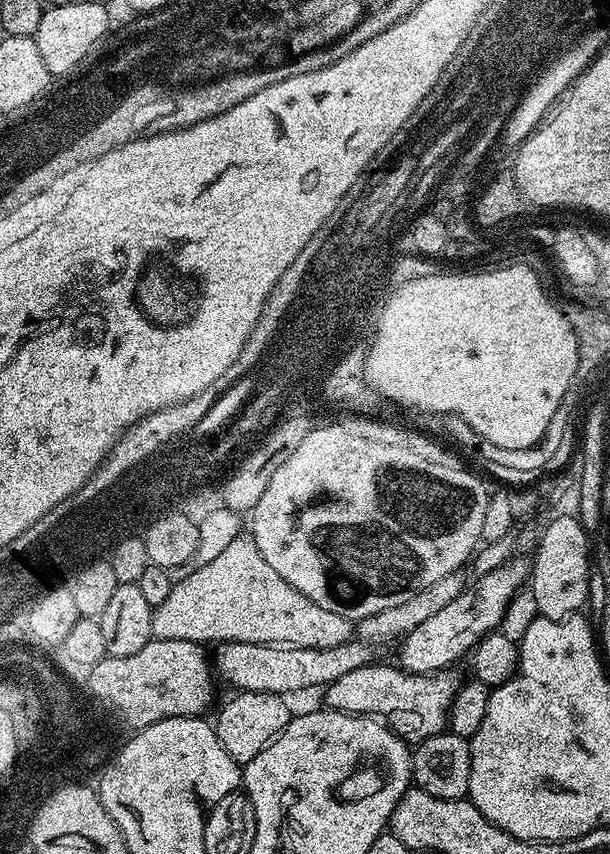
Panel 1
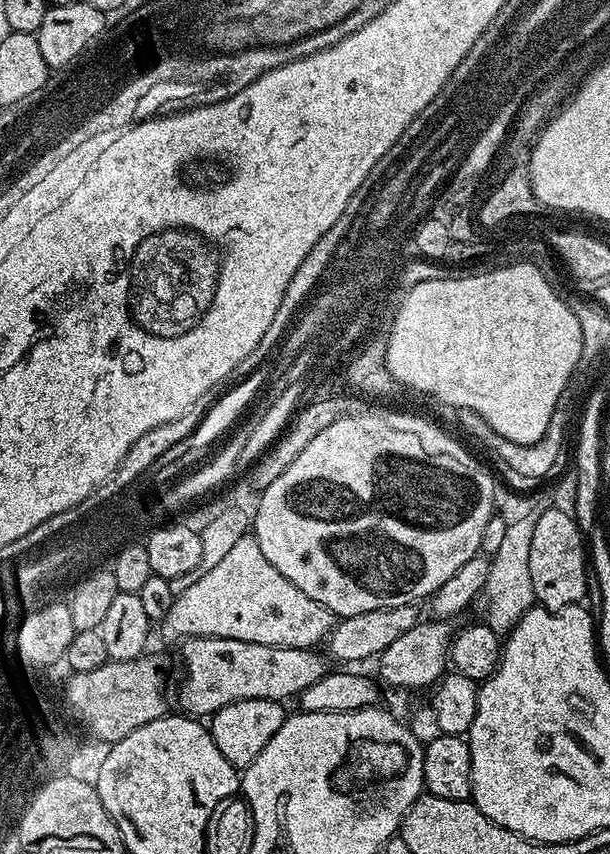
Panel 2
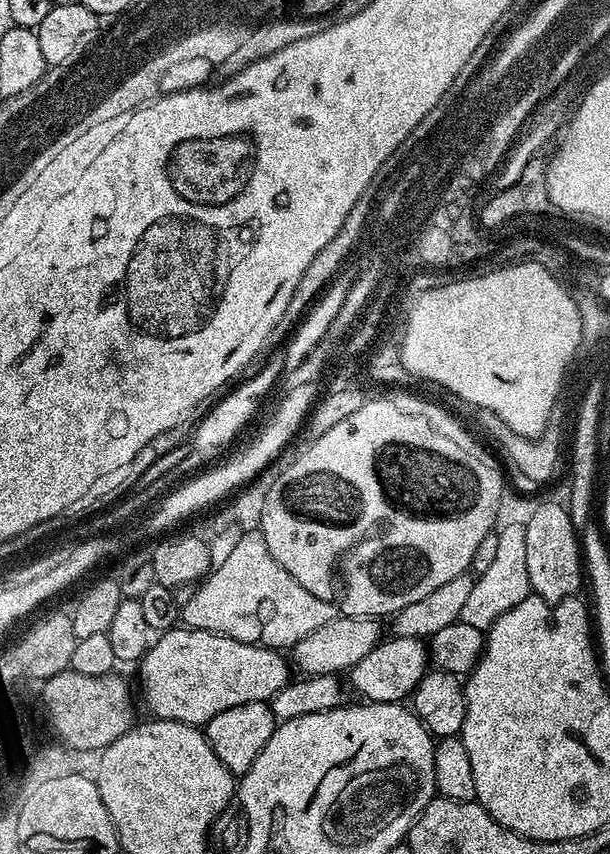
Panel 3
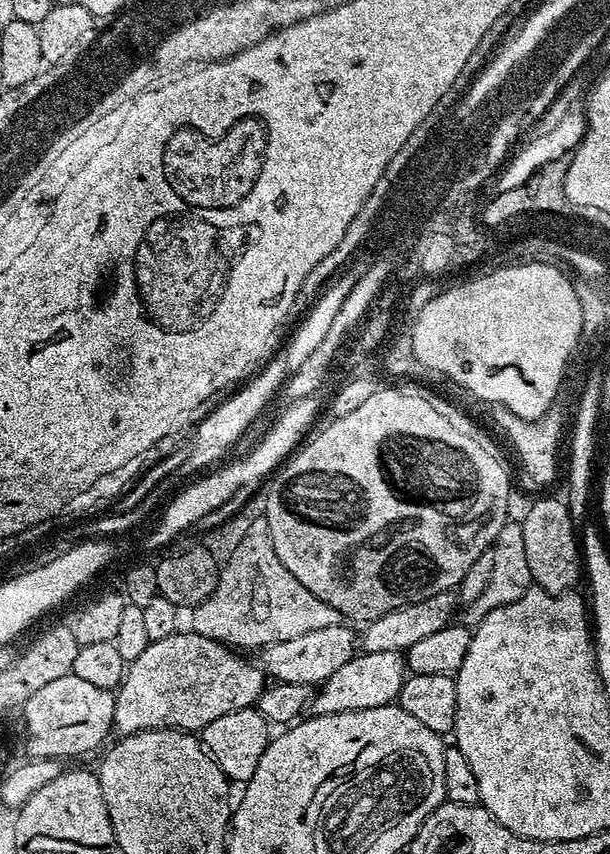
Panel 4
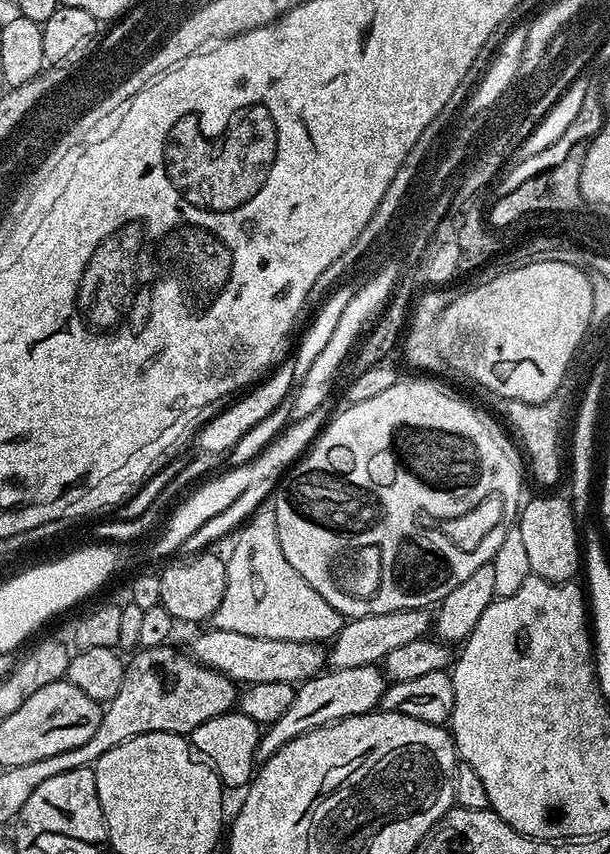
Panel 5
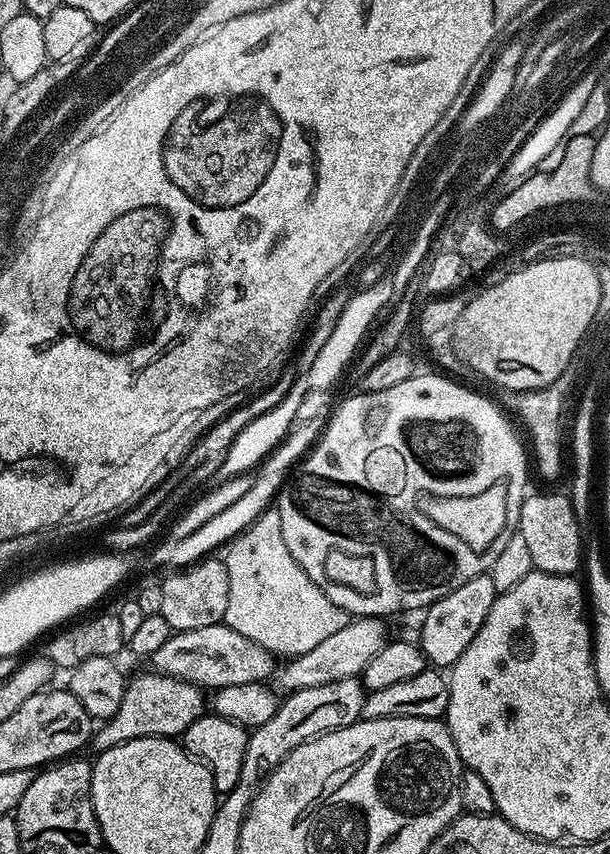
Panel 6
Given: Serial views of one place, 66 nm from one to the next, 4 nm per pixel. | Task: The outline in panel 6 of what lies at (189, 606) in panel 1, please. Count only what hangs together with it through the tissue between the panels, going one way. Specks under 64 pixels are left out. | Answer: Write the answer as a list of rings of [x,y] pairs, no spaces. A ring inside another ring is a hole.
[[[275,507],[265,508],[251,527],[231,541],[230,554],[223,562],[230,578],[230,602],[226,602],[223,623],[277,658],[306,654],[346,623],[346,613],[310,582],[306,570],[286,550]]]

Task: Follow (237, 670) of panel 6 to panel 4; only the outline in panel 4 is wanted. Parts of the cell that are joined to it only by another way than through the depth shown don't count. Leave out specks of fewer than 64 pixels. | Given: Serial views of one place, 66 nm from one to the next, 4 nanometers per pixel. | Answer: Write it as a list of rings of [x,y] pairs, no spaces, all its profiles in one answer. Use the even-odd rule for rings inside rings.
[[[344,622],[334,626],[322,626],[322,630],[310,630],[299,638],[286,638],[286,642],[265,644],[259,653],[261,656],[258,657],[258,663],[273,681],[319,686],[330,678],[330,674],[334,674],[334,670],[346,666],[346,662],[350,662],[350,658],[357,655],[357,633],[352,633],[347,626],[349,627]]]

